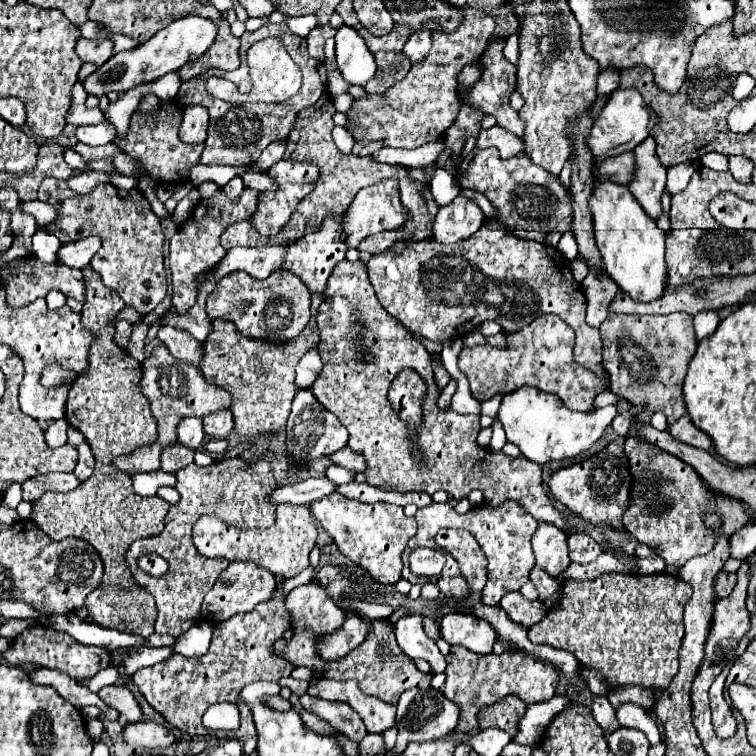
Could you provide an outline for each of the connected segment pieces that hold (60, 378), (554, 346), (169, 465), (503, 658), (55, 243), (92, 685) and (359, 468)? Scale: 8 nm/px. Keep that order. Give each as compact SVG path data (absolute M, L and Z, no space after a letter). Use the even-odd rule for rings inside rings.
M50 364L48 368L44 368L42 378L40 378L40 384L44 388L56 388L60 384L70 384L74 378L76 378L76 374L72 370L60 368L58 364Z
M540 316L536 318L532 324L528 324L522 332L516 334L508 334L508 348L494 348L494 346L474 346L474 348L462 348L460 356L458 356L458 368L468 376L470 380L470 392L478 402L490 400L498 394L508 394L520 386L536 386L544 392L552 392L556 394L568 408L572 410L580 410L580 412L594 412L594 398L608 390L608 376L596 376L594 372L588 372L586 368L582 368L580 364L576 364L574 356L572 356L572 348L574 348L574 330L560 320L558 316Z
M175 442L163 450L161 455L161 469L166 472L177 472L180 468L188 466L194 462L195 451L185 447L179 442Z
M452 646L448 656L446 656L446 662L448 662L448 668L446 668L446 684L442 688L444 696L448 696L448 700L452 700L458 708L460 708L460 720L458 720L458 728L456 728L456 738L462 740L464 736L476 736L480 732L480 726L478 726L478 712L490 704L496 704L498 700L502 700L504 696L518 696L522 702L526 704L538 704L538 702L544 702L544 700L550 700L554 694L556 694L556 686L558 686L558 672L552 664L546 664L542 660L536 660L524 652L504 652L500 656L496 654L474 654L470 652L468 648L464 646Z
M36 228L34 236L32 236L32 242L34 242L34 248L32 248L32 254L40 260L44 260L46 264L56 264L56 252L60 248L60 240L46 232L44 228Z
M108 666L108 668L104 668L100 674L96 674L96 676L92 676L92 678L88 678L88 680L76 680L80 686L86 686L88 690L92 690L92 692L98 692L100 688L104 688L104 686L110 686L110 684L114 684L116 682L116 678L118 678L118 668L114 668L114 666Z
M348 446L342 448L342 450L338 450L336 454L332 454L332 456L328 456L328 458L330 458L334 464L338 464L338 466L346 466L346 468L356 470L356 472L364 472L364 470L366 470L366 460L364 460L364 456L360 456L358 452L350 450Z

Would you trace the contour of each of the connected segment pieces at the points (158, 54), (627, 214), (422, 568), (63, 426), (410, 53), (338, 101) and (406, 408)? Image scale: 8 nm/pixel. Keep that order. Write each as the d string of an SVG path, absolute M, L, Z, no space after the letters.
M186 16L180 20L174 20L164 30L154 34L148 42L140 44L134 50L126 50L120 54L114 54L106 64L98 66L98 70L88 76L82 84L88 94L104 96L108 92L126 92L138 84L158 80L160 76L168 72L176 72L186 62L200 58L216 40L216 24L202 16Z
M596 170L592 176L592 196L588 200L588 206L594 222L596 246L600 250L608 276L636 302L658 300L664 292L664 282L668 276L664 260L666 234L644 212L644 208L640 208L638 200L628 192L626 186L600 180Z
M416 548L410 554L410 570L416 576L436 576L444 568L444 554L438 549Z
M62 418L62 420L56 420L52 422L48 428L46 428L46 442L50 448L60 448L66 444L66 430L68 430L68 422Z
M428 30L412 32L410 40L404 44L404 54L406 54L412 62L418 62L418 60L422 60L422 58L428 54L430 44L432 44L432 40L430 40L430 32L428 32Z
M338 94L338 96L332 96L332 102L334 102L334 108L338 112L348 112L350 106L352 106L352 96L350 94Z
M412 370L400 372L390 386L388 398L392 402L392 408L400 414L400 418L408 422L408 430L416 430L422 422L420 410L420 400L424 398L422 378Z

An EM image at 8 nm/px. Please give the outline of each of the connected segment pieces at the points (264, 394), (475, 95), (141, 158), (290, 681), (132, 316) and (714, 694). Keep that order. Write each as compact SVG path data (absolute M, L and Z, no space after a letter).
M312 294L312 318L304 332L300 332L300 336L296 340L290 340L288 344L246 338L228 320L212 322L212 332L204 342L204 360L200 362L200 370L208 378L208 382L218 384L232 394L230 410L234 414L234 428L238 434L256 436L276 434L284 430L296 394L294 366L304 356L304 352L308 352L308 348L314 348L318 344L316 312L320 304L322 294Z
M494 38L494 40L490 42L488 50L486 50L484 56L480 58L480 62L482 62L482 66L484 66L482 78L480 78L480 82L468 92L468 102L470 102L470 106L482 110L484 114L496 116L498 126L502 126L504 130L516 134L518 138L524 138L524 122L520 120L518 112L512 110L512 106L510 106L510 94L516 90L516 66L510 64L510 62L504 58L502 48L504 48L504 40Z
M148 94L140 100L140 106L134 110L132 118L130 118L130 126L128 126L128 134L126 136L118 136L112 144L118 146L118 150L126 152L130 158L134 158L140 164L140 170L150 176L156 184L160 186L176 186L180 182L188 182L190 176L190 168L196 166L200 162L200 154L204 149L204 144L182 144L178 138L178 126L182 122L182 109L176 105L175 101L162 101L154 94Z
M292 676L282 678L278 684L280 684L280 686L288 686L288 688L290 688L294 694L298 694L298 696L302 696L302 694L308 690L308 682L304 682L304 680L294 680Z
M124 306L122 308L122 312L116 316L116 322L120 322L120 320L126 320L126 322L130 322L130 324L136 324L138 320L142 320L144 316L140 314L140 312L136 312L132 306Z
M732 661L728 662L722 669L720 676L716 678L716 682L710 686L710 700L712 700L712 724L714 730L720 738L730 738L736 732L736 720L732 716L732 710L728 708L728 704L724 702L722 690L724 690L724 682L731 668Z

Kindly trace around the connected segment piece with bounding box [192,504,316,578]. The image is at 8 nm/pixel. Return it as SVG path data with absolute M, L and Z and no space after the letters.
M280 504L274 526L266 530L240 530L224 524L216 516L202 516L194 524L192 540L196 550L206 558L220 556L230 562L254 562L278 578L294 578L310 564L308 554L316 544L316 524L308 506Z

